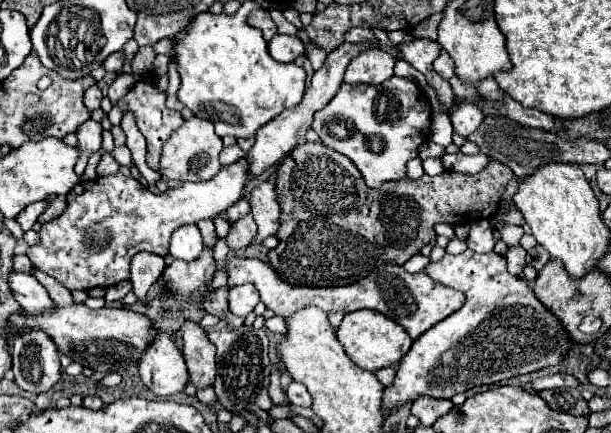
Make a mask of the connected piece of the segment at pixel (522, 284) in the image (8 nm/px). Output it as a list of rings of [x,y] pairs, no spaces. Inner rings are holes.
[[[466,250],[456,256],[444,254],[442,260],[430,262],[424,268],[424,272],[444,286],[462,290],[466,294],[466,306],[462,306],[456,314],[448,316],[444,322],[432,326],[432,330],[428,330],[428,334],[422,334],[404,354],[404,358],[398,362],[394,382],[384,388],[384,414],[396,412],[400,406],[418,400],[418,396],[450,400],[454,394],[466,392],[476,386],[498,384],[514,376],[530,374],[542,368],[552,368],[558,362],[562,362],[564,356],[572,350],[570,334],[564,330],[562,322],[552,312],[548,312],[548,308],[534,296],[534,292],[528,286],[528,280],[516,278],[506,270],[504,256],[496,252],[476,254],[472,250]]]

